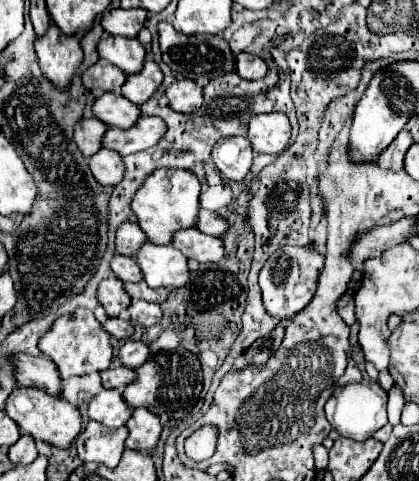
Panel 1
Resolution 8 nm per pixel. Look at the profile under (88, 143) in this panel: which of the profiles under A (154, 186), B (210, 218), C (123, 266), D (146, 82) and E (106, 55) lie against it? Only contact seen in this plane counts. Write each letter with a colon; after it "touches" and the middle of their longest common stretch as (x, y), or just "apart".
A: apart
B: apart
C: apart
D: apart
E: apart

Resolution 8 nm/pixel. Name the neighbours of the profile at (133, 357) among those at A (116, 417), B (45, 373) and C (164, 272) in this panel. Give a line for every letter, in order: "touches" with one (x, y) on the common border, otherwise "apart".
A: apart
B: apart
C: apart

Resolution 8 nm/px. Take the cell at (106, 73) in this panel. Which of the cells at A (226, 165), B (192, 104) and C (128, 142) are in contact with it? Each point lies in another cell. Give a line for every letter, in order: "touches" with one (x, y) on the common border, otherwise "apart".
A: apart
B: apart
C: apart

